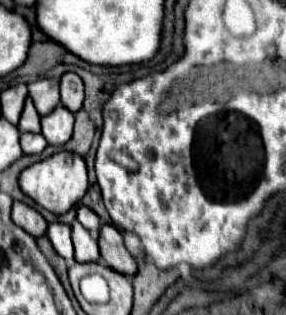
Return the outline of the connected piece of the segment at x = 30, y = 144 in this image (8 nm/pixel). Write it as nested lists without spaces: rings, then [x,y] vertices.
[[[21,134],[21,148],[25,154],[41,154],[47,146],[47,140],[43,134]]]

